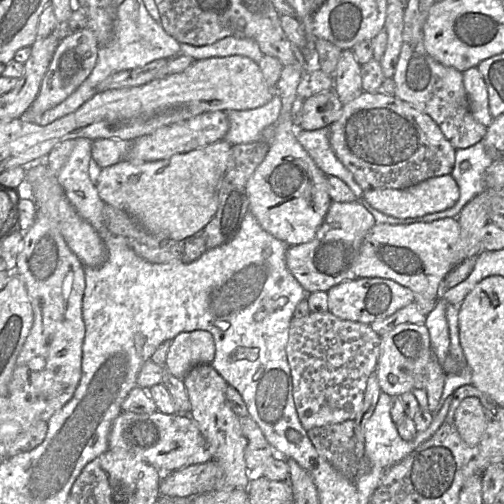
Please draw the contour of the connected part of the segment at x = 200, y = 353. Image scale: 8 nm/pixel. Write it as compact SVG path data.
M204 330L179 333L170 345L165 369L178 379L198 364L211 364L215 356L212 334Z

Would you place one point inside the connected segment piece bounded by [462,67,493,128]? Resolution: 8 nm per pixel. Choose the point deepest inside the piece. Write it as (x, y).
(476, 91)

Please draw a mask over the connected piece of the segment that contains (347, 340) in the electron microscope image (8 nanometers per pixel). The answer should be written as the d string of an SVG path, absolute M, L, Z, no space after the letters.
M330 311L293 317L286 345L292 394L306 431L353 420L361 411L368 378L376 371L381 337L370 325L342 320Z

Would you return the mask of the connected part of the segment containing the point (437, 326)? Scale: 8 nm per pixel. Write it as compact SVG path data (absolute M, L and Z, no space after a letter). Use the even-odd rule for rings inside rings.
M442 296L439 297L434 309L426 316L425 326L428 329L432 351L438 362L443 365L449 354L449 328L446 318L448 301Z

